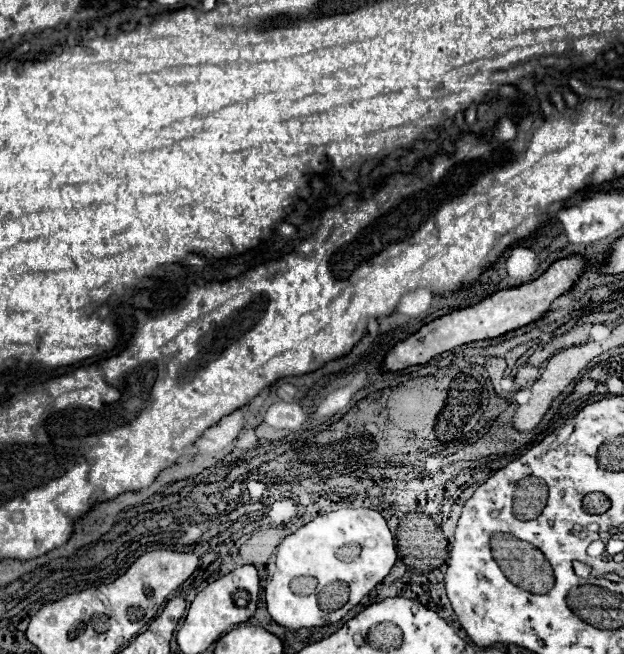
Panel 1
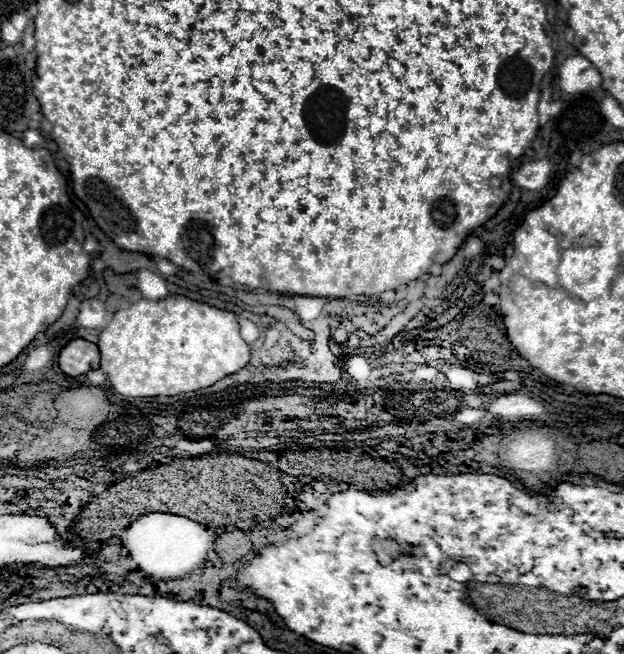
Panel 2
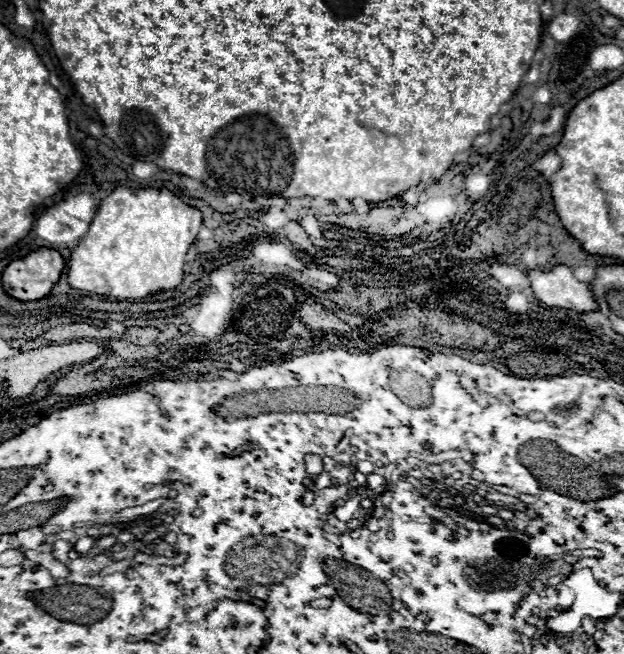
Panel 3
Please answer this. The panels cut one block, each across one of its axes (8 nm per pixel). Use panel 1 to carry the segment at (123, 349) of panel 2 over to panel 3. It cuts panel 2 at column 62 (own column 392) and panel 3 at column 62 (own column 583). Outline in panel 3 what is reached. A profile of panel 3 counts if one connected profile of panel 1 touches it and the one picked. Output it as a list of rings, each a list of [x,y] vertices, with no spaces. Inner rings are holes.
[[[40,248],[22,260],[14,260],[2,274],[2,288],[10,298],[34,302],[46,298],[64,272],[60,252]]]

